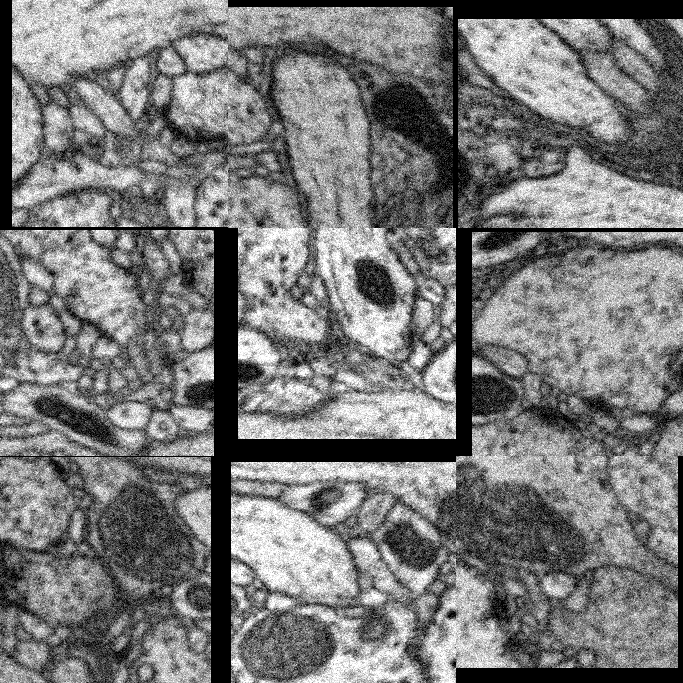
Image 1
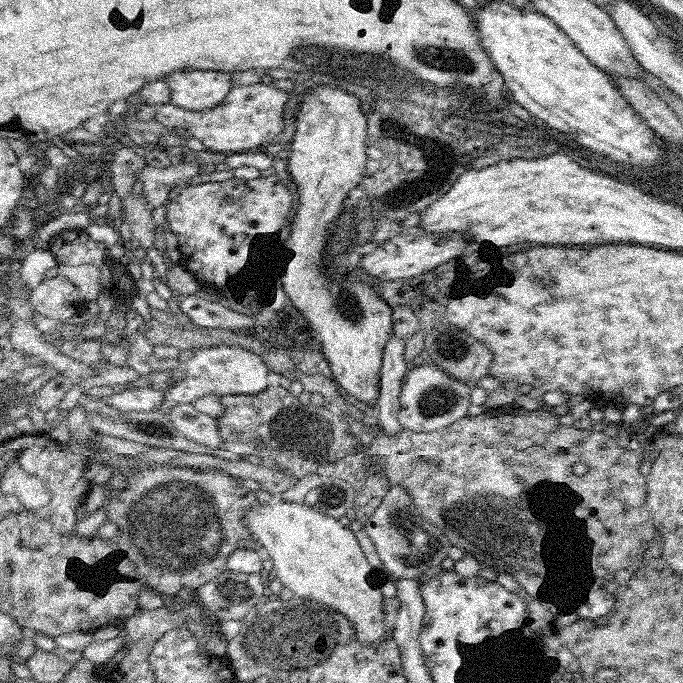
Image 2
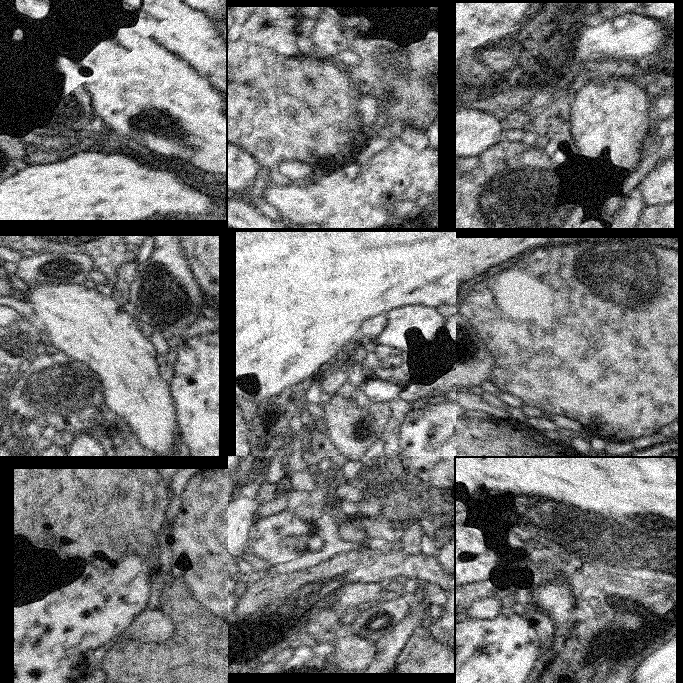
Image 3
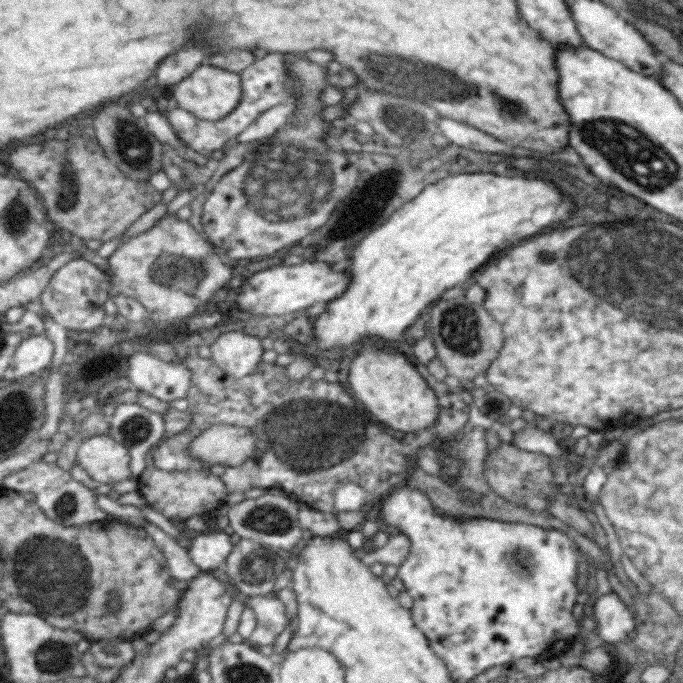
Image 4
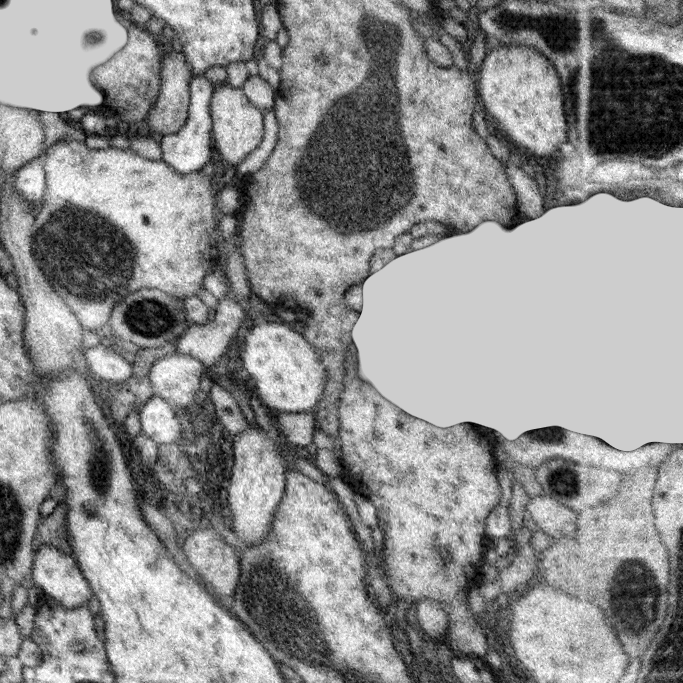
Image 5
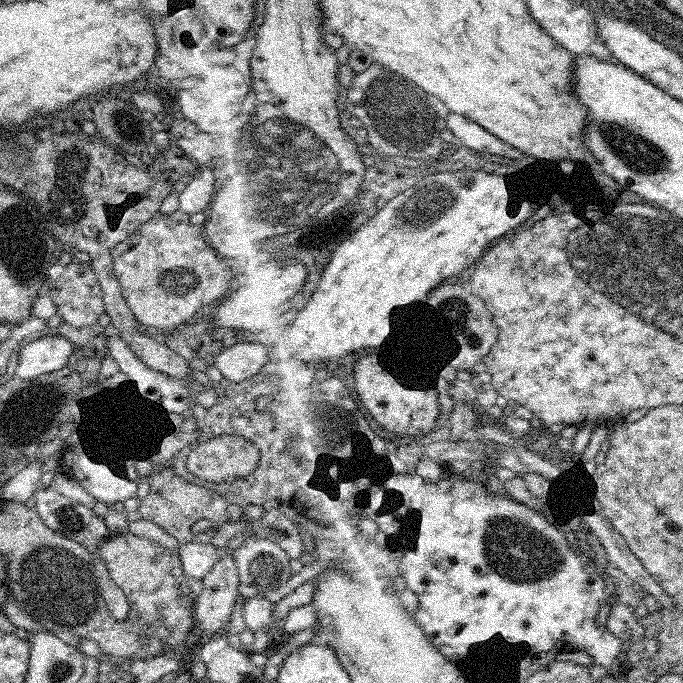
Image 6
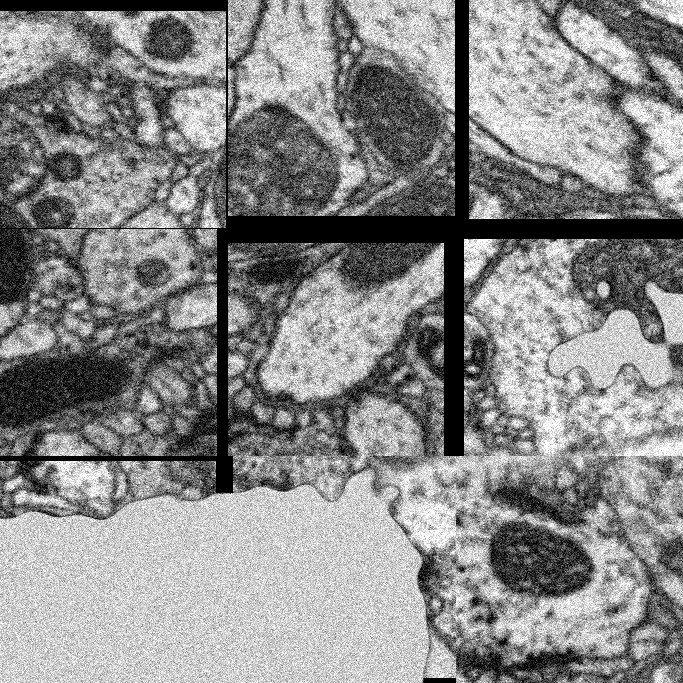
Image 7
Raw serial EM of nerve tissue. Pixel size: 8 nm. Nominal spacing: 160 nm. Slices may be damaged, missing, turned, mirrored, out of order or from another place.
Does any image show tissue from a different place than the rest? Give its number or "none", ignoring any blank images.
5

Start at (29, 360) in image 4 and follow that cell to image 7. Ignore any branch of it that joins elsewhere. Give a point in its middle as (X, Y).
(28, 339)

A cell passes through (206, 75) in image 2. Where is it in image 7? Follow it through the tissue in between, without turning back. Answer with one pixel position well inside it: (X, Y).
(204, 115)

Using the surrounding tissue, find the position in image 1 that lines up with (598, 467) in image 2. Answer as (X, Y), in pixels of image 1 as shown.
(558, 457)

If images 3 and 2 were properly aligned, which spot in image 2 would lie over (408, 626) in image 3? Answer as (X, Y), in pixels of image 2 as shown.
(151, 424)

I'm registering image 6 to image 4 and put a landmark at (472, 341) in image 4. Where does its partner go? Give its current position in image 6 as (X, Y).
(469, 332)

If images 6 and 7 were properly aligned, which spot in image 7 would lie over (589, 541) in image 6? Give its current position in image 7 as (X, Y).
(601, 548)

